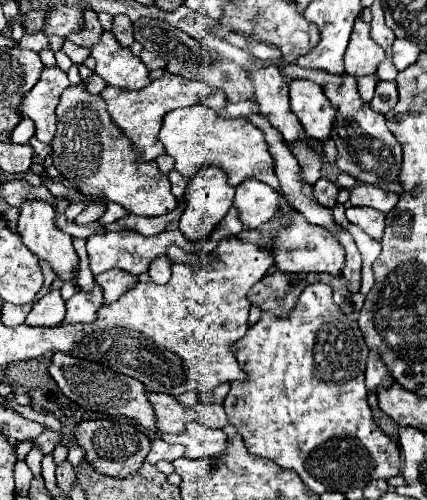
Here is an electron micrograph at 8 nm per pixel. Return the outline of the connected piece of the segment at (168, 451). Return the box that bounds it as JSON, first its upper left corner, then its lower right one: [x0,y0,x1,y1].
[147,438,183,464]

